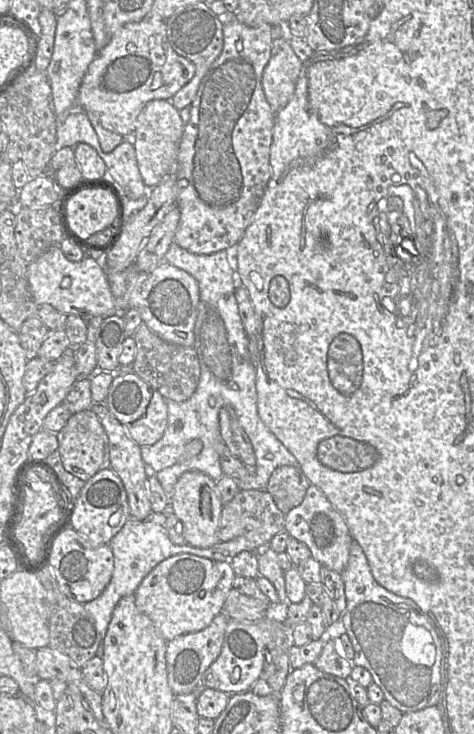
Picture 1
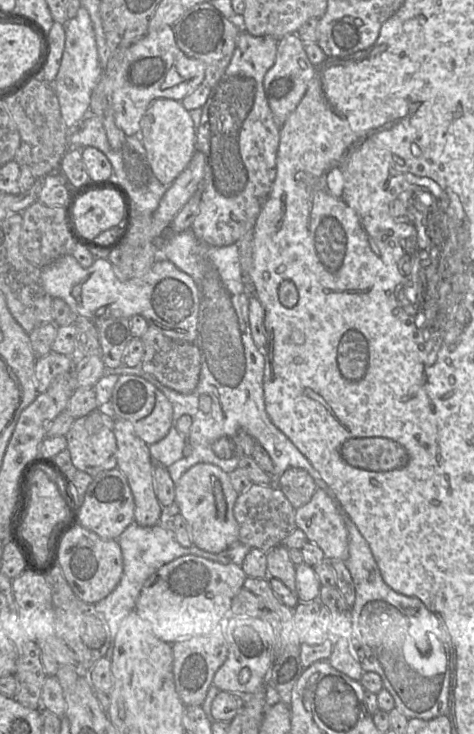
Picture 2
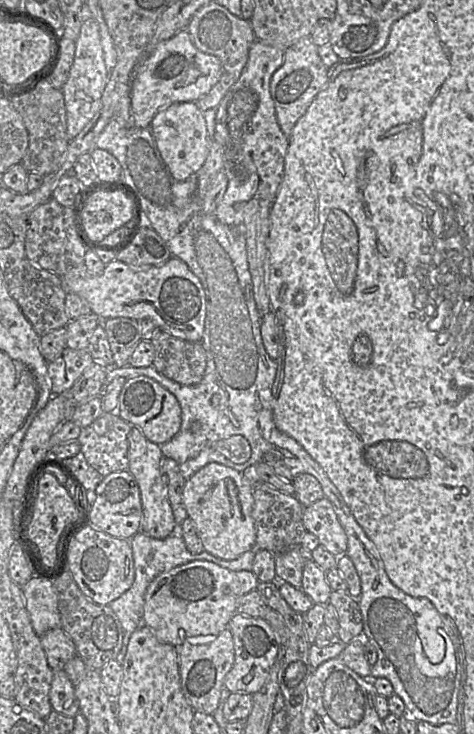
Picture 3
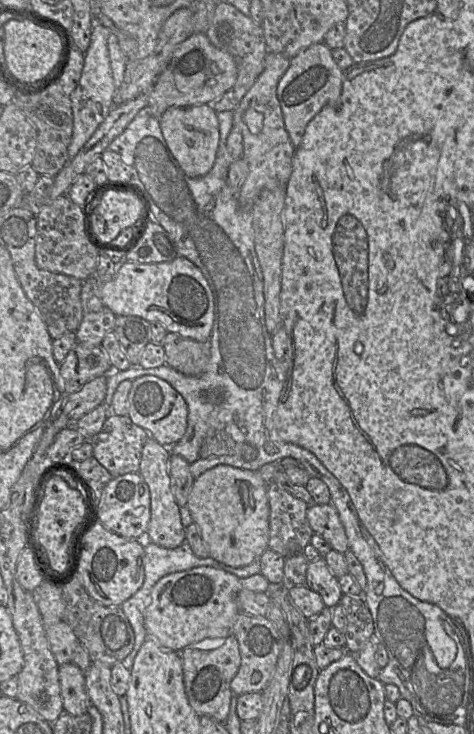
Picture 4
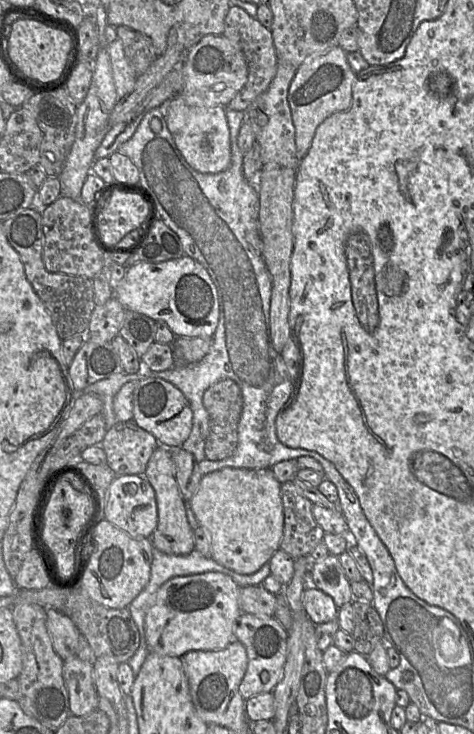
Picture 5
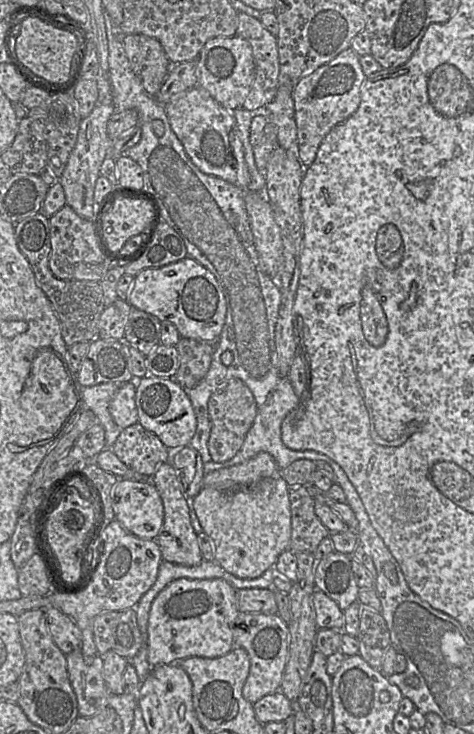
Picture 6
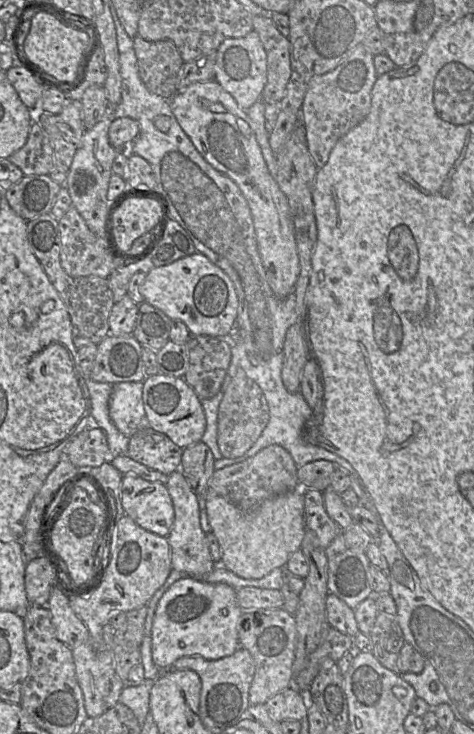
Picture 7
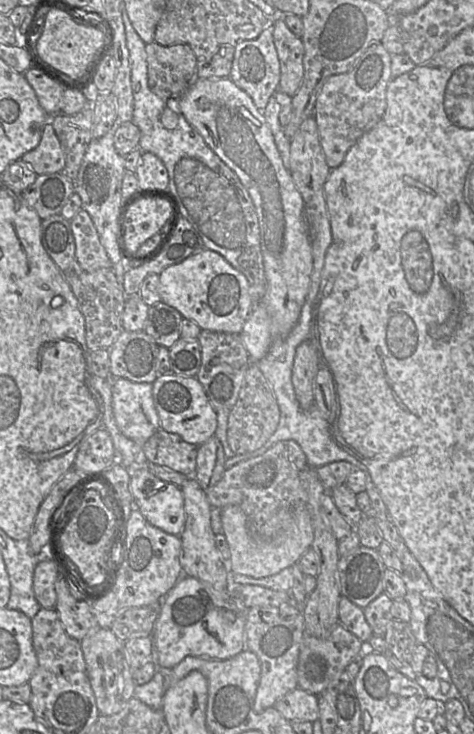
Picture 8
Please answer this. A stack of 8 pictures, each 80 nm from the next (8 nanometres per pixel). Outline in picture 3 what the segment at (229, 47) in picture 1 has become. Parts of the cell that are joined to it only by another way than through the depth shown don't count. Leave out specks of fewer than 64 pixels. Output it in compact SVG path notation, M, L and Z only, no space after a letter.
M258 40L253 42L249 49L247 64L240 77L227 90L215 108L215 129L211 148L215 143L222 149L222 165L227 178L227 186L213 214L219 222L230 227L245 229L256 212L256 207L269 207L273 204L283 181L289 139L279 126L270 91L271 78L283 62L284 51L282 49Z

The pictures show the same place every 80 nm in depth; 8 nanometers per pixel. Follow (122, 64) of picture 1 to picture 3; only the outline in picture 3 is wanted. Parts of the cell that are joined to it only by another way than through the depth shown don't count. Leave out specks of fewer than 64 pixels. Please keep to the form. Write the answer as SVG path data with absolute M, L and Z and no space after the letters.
M187 30L158 43L136 69L130 89L130 111L133 125L149 128L153 117L176 102L196 102L206 95L222 75L220 60L200 51Z

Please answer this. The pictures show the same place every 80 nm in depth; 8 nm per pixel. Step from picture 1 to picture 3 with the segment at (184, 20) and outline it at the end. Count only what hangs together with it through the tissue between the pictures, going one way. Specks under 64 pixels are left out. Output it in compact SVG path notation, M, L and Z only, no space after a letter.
M216 2L202 6L191 18L186 30L194 45L202 52L217 57L222 65L222 75L211 90L196 101L201 110L215 109L227 90L238 80L248 60L250 46L257 39L250 21L237 17Z

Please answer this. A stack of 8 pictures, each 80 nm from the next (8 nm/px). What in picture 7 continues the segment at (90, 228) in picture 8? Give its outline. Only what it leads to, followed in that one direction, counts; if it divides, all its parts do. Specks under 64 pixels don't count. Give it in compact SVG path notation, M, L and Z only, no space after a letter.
M71 207L58 220L60 263L63 270L72 277L96 276L108 278L117 267L118 261L113 259L100 237L97 237L87 226L84 219Z

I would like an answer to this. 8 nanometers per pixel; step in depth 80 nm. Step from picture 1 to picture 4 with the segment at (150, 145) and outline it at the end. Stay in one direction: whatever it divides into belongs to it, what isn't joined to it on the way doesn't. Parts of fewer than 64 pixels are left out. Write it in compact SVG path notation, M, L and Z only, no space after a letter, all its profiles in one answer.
M210 104L170 107L159 118L166 144L181 168L191 177L205 176L212 169L220 143L217 111Z

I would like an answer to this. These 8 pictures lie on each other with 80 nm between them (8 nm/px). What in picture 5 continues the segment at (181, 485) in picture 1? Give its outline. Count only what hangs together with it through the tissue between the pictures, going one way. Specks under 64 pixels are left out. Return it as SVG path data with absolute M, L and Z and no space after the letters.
M227 467L206 474L190 505L209 539L211 559L238 574L254 574L280 549L284 528L281 483L270 469Z

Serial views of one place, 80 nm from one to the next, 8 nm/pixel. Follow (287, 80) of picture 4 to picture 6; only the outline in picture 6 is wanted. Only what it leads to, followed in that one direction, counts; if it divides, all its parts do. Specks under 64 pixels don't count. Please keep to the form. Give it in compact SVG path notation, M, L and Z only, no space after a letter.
M347 49L296 83L292 97L298 133L298 157L305 167L315 161L325 137L357 111L366 77L360 64L360 55Z

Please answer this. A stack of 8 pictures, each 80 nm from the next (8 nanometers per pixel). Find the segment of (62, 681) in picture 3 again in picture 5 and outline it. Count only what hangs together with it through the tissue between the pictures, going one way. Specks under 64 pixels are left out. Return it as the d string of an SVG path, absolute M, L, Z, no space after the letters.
M73 657L64 661L62 674L72 715L85 716L96 711L100 697L93 679L93 664Z

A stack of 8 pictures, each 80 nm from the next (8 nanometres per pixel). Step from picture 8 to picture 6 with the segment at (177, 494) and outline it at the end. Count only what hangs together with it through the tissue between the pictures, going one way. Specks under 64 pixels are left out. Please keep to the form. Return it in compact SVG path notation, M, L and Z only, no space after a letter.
M120 479L111 491L112 509L124 529L138 538L154 540L164 520L162 499L152 482Z

